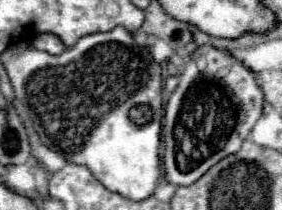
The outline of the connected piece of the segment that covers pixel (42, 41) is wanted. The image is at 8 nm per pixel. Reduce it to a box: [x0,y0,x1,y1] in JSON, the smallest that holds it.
[33,34,65,54]

